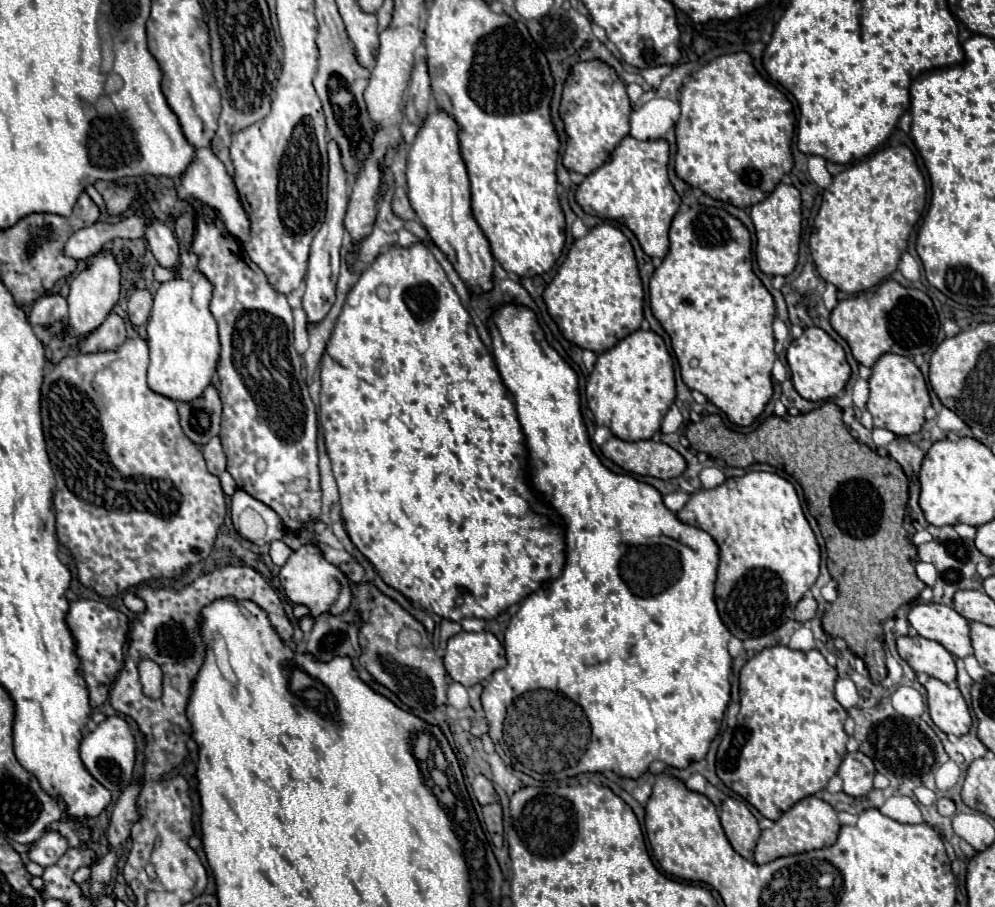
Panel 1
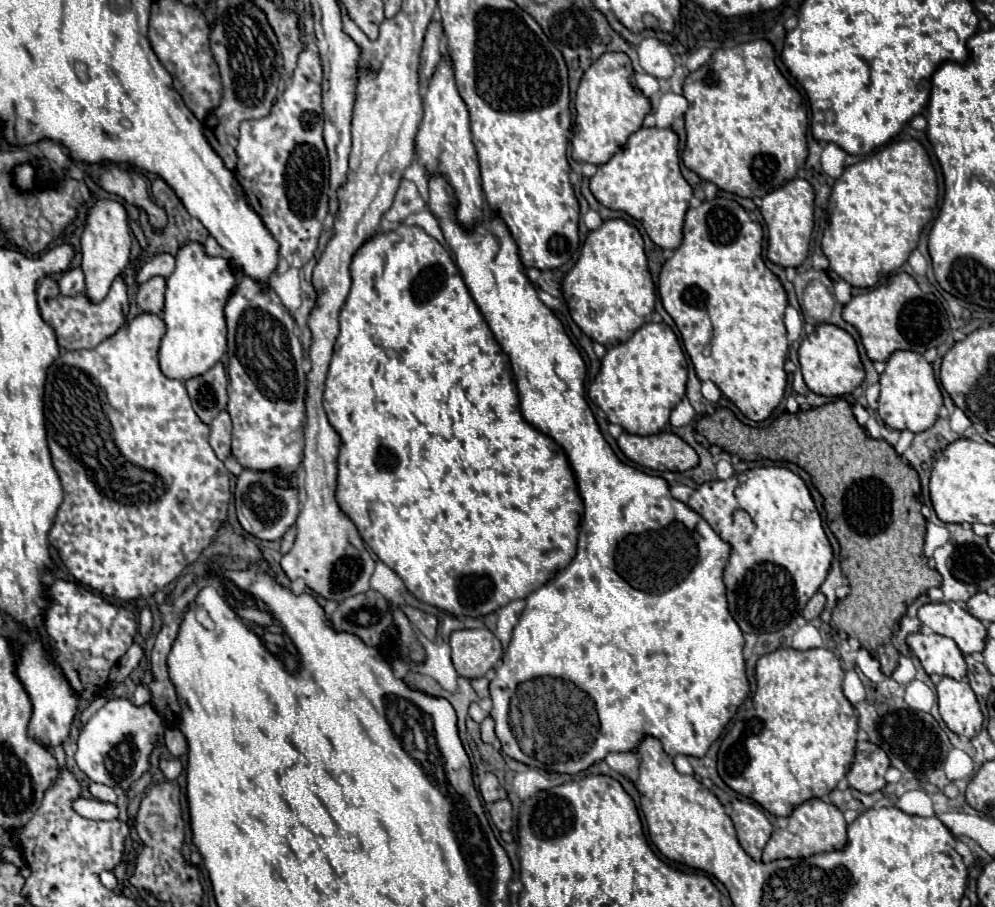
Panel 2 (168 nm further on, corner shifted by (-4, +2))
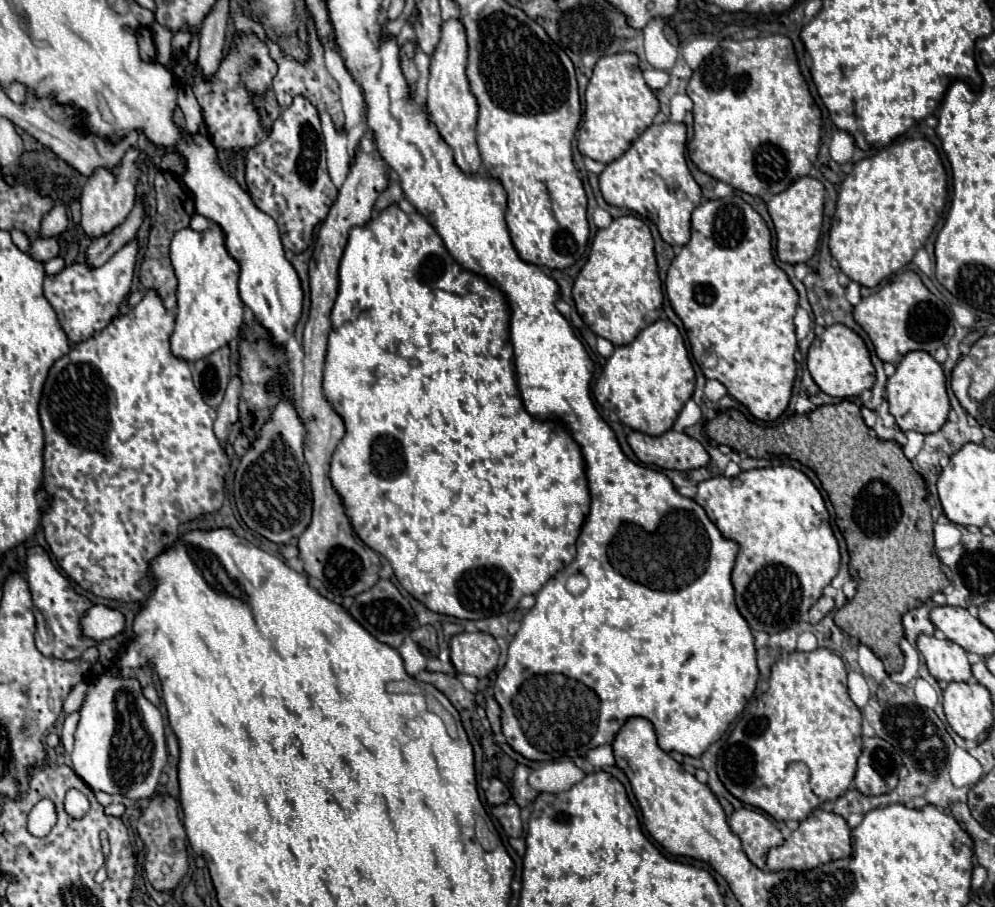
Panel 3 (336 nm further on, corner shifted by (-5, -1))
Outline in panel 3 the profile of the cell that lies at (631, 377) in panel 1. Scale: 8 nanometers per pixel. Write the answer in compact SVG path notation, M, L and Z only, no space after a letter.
M659 319L645 327L631 345L615 347L593 388L593 395L603 408L615 408L619 419L631 429L647 435L663 435L673 427L693 391L695 371L685 341L675 323Z

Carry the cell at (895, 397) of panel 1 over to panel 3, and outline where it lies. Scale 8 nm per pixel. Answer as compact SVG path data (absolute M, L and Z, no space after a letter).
M911 351L897 365L895 375L891 375L887 381L887 401L891 415L895 417L897 425L903 431L911 431L911 429L919 433L939 431L951 411L943 367L927 351Z

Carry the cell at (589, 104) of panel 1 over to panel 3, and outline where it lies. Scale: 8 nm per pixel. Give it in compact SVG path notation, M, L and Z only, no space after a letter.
M617 53L599 59L585 93L585 115L579 127L577 147L585 157L611 163L621 157L629 145L653 123L659 111L659 99L645 83L635 53Z

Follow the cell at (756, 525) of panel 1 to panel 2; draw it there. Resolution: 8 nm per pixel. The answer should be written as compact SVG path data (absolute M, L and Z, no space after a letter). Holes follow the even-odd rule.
M780 466L752 468L734 474L728 480L712 480L702 484L686 504L694 512L698 512L722 540L732 546L728 564L724 568L724 584L728 610L742 632L776 632L802 614L804 604L818 592L830 570L832 546L822 528L822 520L814 506L814 500L798 474ZM796 508L804 512L804 518L798 522L792 520L792 512Z

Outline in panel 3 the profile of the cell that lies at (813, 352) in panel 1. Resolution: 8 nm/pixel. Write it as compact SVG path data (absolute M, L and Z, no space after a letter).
M841 323L827 327L821 337L815 337L807 355L807 367L819 389L839 399L859 397L865 389L871 389L875 383L875 367L871 363L871 355L865 341L853 329Z

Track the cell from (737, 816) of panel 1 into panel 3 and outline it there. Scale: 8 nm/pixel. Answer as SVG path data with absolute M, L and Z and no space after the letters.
M743 807L735 811L729 819L729 827L741 839L749 861L759 869L765 869L767 851L785 841L781 831L761 811L755 809Z

